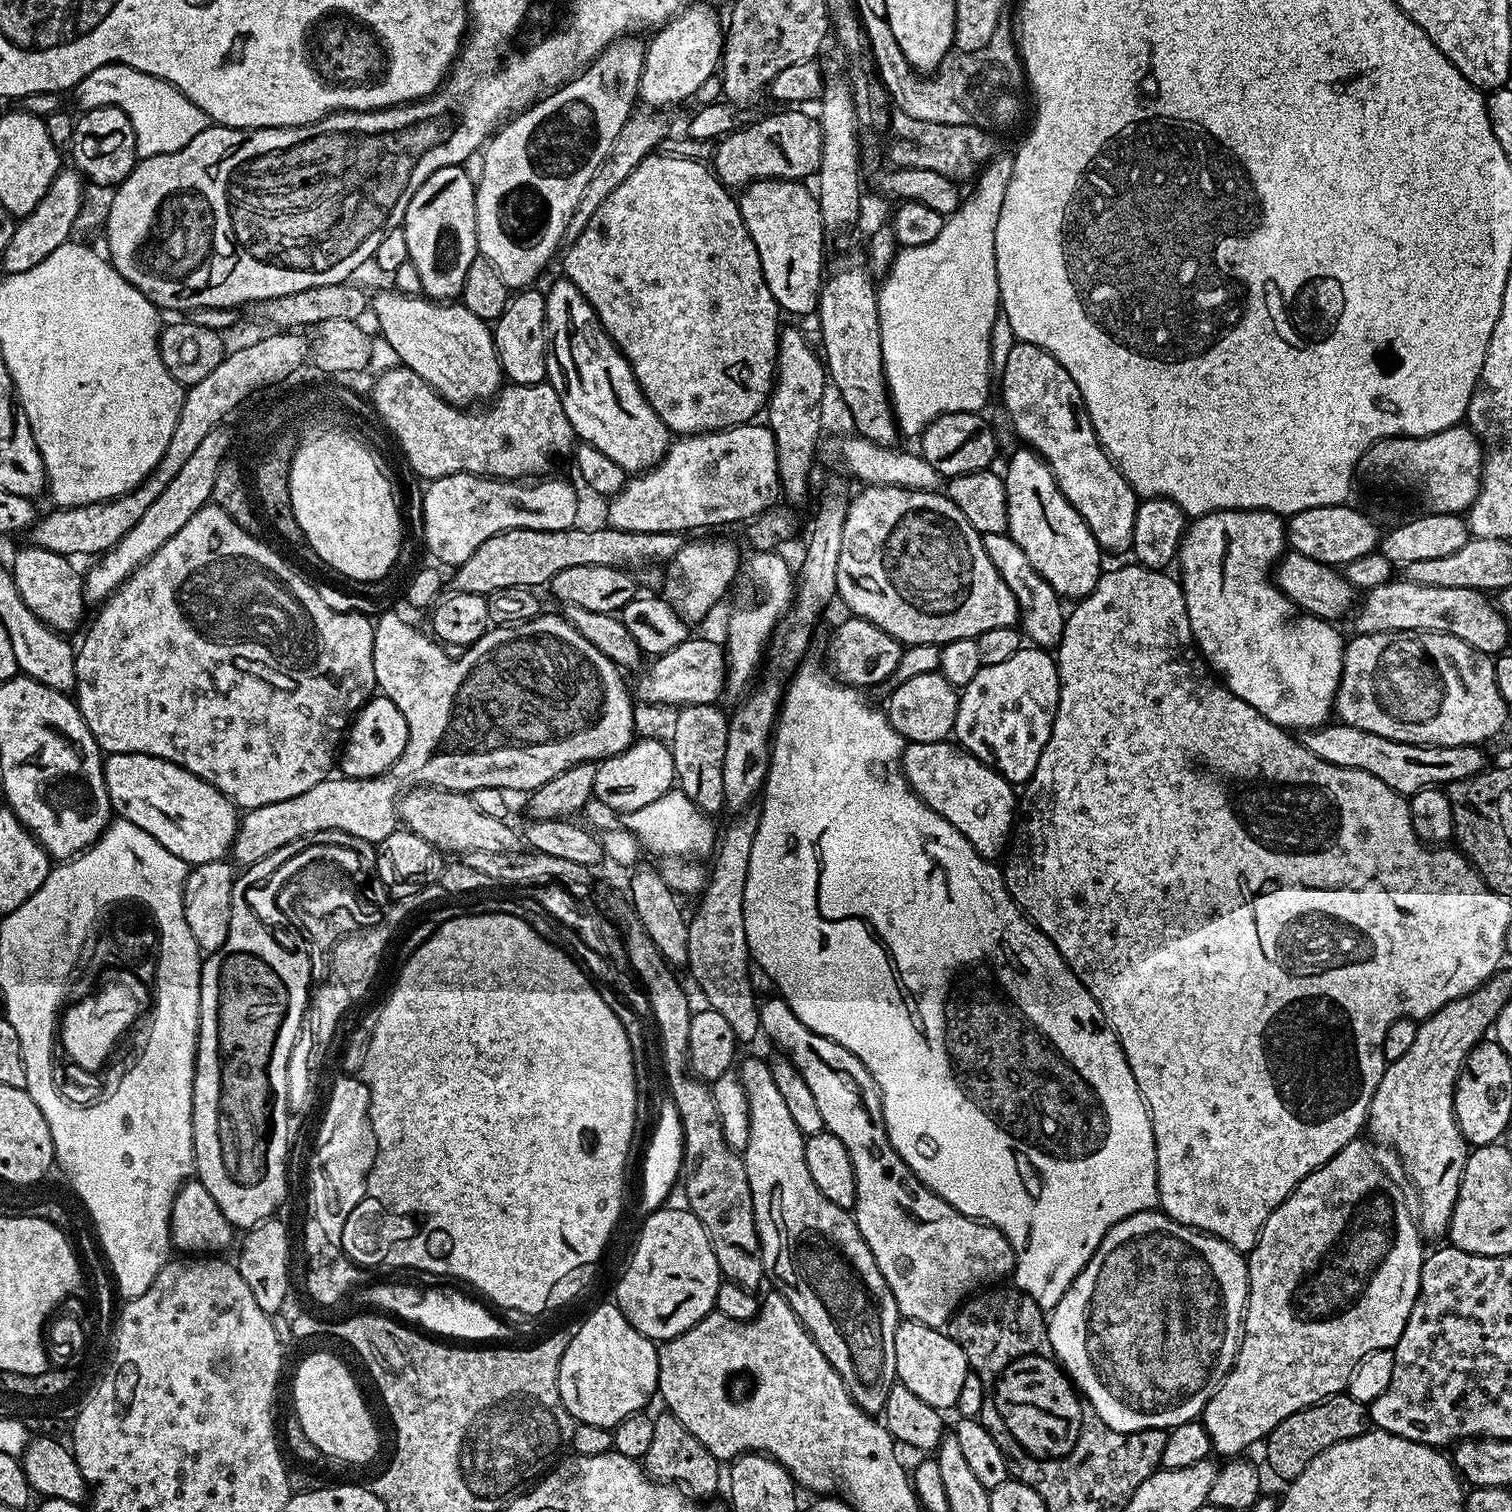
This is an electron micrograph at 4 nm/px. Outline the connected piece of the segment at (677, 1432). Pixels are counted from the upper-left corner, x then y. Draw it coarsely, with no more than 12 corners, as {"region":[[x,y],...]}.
{"region":[[671,1412],[642,1461],[654,1480],[712,1498],[721,1461]]}

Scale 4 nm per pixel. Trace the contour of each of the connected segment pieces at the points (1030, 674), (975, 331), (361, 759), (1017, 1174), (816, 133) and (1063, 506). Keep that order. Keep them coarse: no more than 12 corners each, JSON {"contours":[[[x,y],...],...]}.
{"contours":[[[1022,646],[959,693],[955,739],[1013,786],[1060,701],[1051,651]],[[1012,156],[878,288],[901,433],[983,413]],[[383,694],[356,713],[338,756],[349,780],[386,772],[406,718]],[[805,662],[751,959],[1051,1310],[1155,1209],[1115,1030]],[[780,110],[729,132],[710,164],[729,190],[820,171],[820,122]],[[1027,446],[1002,472],[1008,535],[1065,601],[1102,549]]]}

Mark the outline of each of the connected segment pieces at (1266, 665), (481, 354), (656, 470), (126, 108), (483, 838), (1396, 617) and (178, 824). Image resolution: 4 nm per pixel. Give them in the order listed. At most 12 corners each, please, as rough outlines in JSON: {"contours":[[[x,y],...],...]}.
{"contours":[[[1286,524],[1185,527],[1178,579],[1211,671],[1285,730],[1329,723],[1335,623],[1277,588]],[[373,295],[399,363],[451,404],[502,387],[489,321],[459,302]],[[760,422],[673,439],[607,501],[619,531],[684,534],[777,503]],[[125,64],[86,74],[84,110],[118,106],[140,158],[210,124],[173,84]],[[405,791],[398,820],[444,854],[519,852],[521,833],[471,795]],[[1393,578],[1367,589],[1357,633],[1441,632],[1507,649],[1509,617],[1478,590]],[[103,757],[112,811],[185,864],[224,860],[238,809],[181,764]]]}

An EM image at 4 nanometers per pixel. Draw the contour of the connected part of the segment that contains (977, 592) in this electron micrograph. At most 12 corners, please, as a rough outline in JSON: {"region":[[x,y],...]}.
{"region":[[939,491],[846,504],[839,599],[905,646],[1020,608]]}

